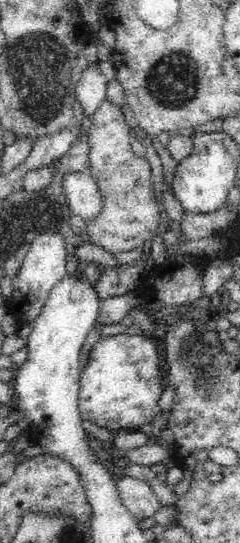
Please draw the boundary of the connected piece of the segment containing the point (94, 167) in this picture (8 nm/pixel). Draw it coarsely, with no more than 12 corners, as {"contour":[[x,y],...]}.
{"contour":[[107,98],[89,128],[103,212],[87,240],[114,256],[162,222],[151,166]]}

